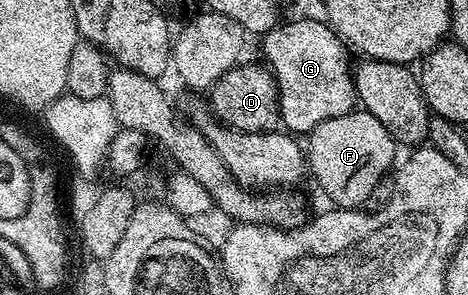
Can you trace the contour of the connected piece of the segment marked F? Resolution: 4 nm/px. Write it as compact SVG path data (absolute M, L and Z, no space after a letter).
M353 109L342 117L330 117L330 121L322 121L307 139L307 170L316 178L317 185L336 202L333 204L340 209L356 209L367 204L378 181L385 178L397 162L396 140L386 129L386 125L378 121L378 117L363 109Z

